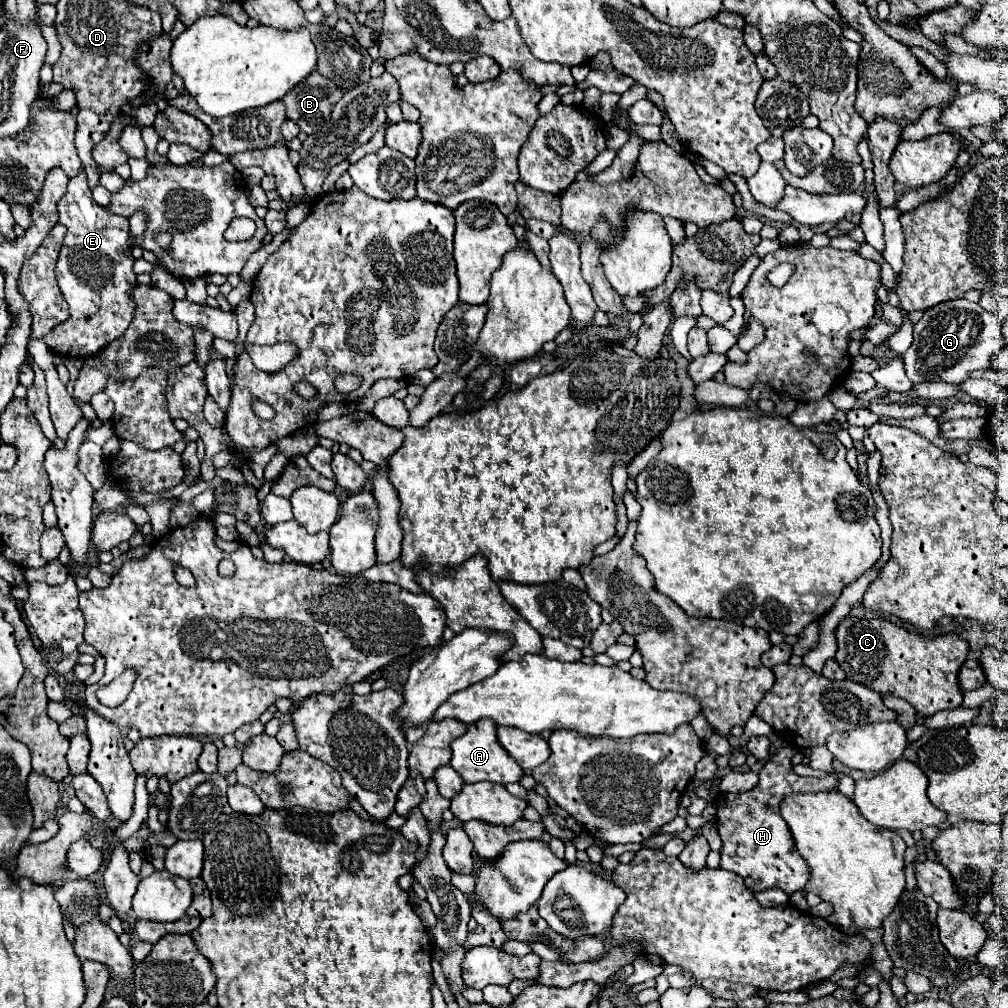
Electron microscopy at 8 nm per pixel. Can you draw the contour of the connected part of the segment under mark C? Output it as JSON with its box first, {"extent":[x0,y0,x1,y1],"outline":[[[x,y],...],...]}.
{"extent":[836,618,968,718],"outline":[[[844,618],[836,626],[836,662],[846,672],[846,680],[860,682],[880,694],[896,694],[908,700],[920,718],[962,704],[958,670],[968,658],[968,642],[958,634],[922,636],[884,618]]]}

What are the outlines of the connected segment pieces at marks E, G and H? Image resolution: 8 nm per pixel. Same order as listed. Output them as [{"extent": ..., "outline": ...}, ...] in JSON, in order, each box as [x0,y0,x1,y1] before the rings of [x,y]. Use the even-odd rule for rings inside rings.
[{"extent":[44,170,138,358],"outline":[[[84,170],[70,180],[68,192],[58,202],[58,216],[60,216],[58,222],[64,224],[68,232],[56,262],[56,276],[58,276],[58,286],[70,306],[70,318],[58,324],[50,334],[46,334],[44,344],[52,352],[66,358],[88,358],[88,356],[94,356],[104,346],[108,346],[110,342],[114,342],[116,338],[120,338],[134,318],[136,304],[132,302],[132,290],[136,288],[138,282],[132,270],[134,256],[132,256],[132,244],[128,234],[128,220],[122,216],[108,214],[106,208],[94,202]]]},{"extent":[904,298,1004,384],"outline":[[[964,298],[936,304],[924,312],[924,316],[914,324],[914,342],[906,350],[904,370],[910,382],[938,382],[962,384],[970,378],[974,370],[990,366],[990,358],[1004,348],[1002,320],[986,312],[974,302]]]},{"extent":[716,748,838,894],"outline":[[[780,748],[760,770],[758,784],[744,794],[718,794],[716,796],[716,828],[722,838],[720,866],[738,874],[752,892],[780,888],[786,894],[802,890],[810,878],[808,864],[800,858],[794,838],[780,816],[780,800],[792,792],[820,792],[836,788],[838,780],[834,776],[808,778],[796,776],[790,758],[796,750],[786,752]]]}]

